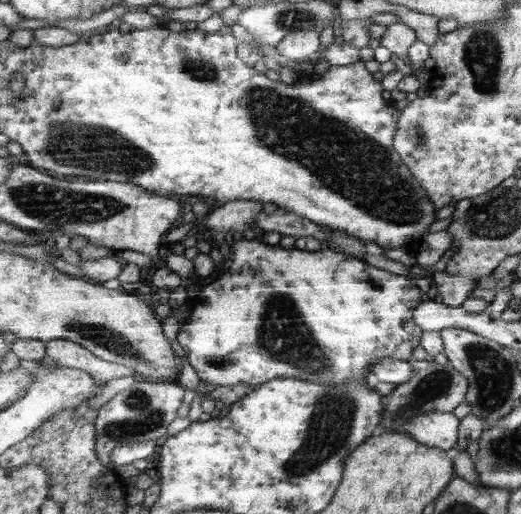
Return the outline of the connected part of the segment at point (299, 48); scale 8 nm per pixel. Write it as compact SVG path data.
M318 29L297 30L288 33L276 48L290 60L314 59L321 49Z

